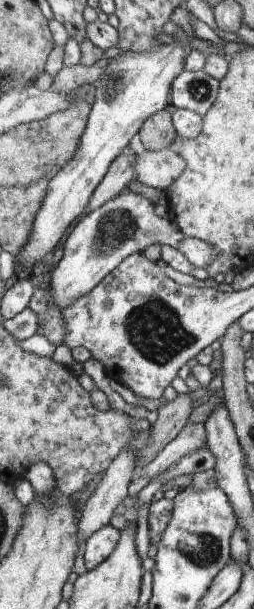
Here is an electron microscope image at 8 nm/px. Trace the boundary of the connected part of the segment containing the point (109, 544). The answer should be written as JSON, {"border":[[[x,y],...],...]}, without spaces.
{"border":[[[105,525],[95,531],[85,543],[85,566],[96,569],[114,553],[121,538],[121,532],[114,525]]]}

